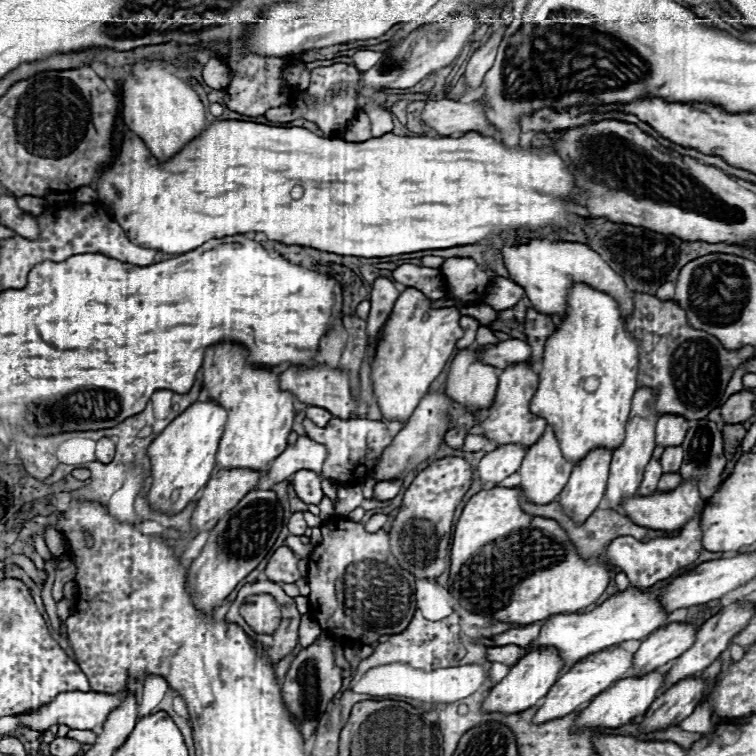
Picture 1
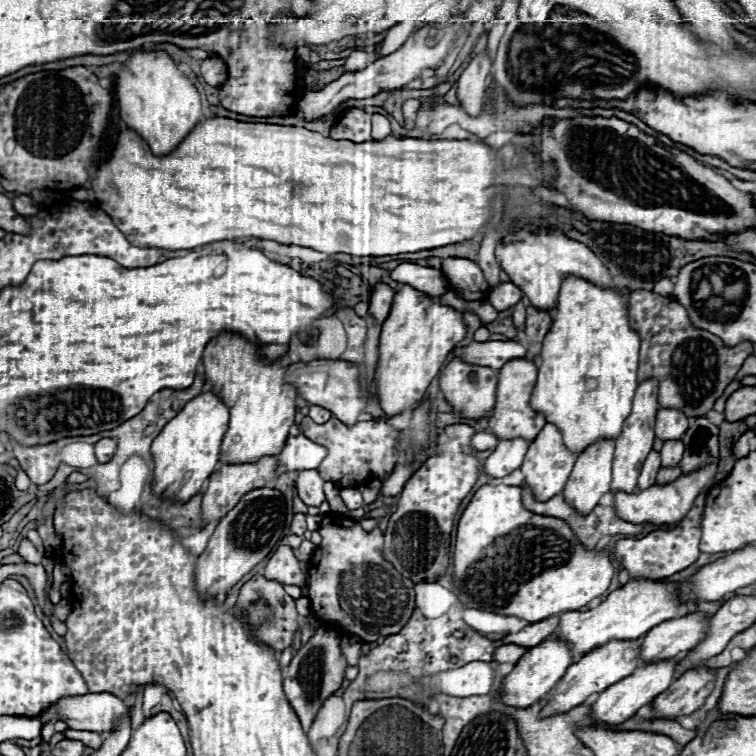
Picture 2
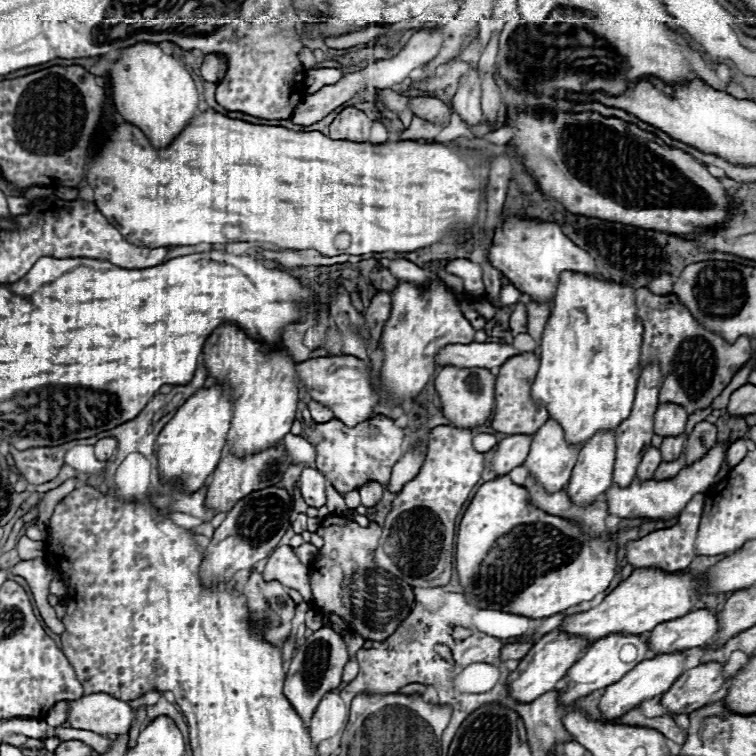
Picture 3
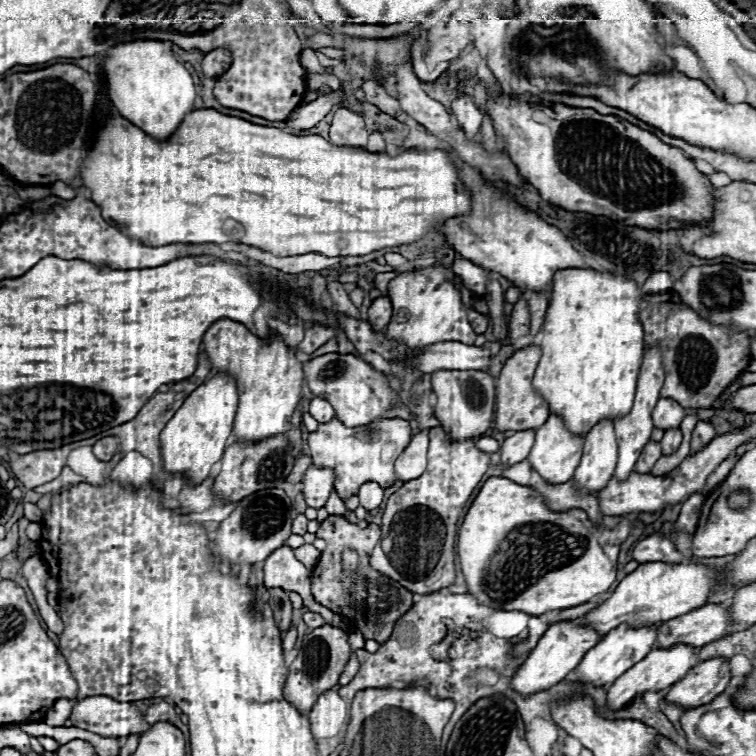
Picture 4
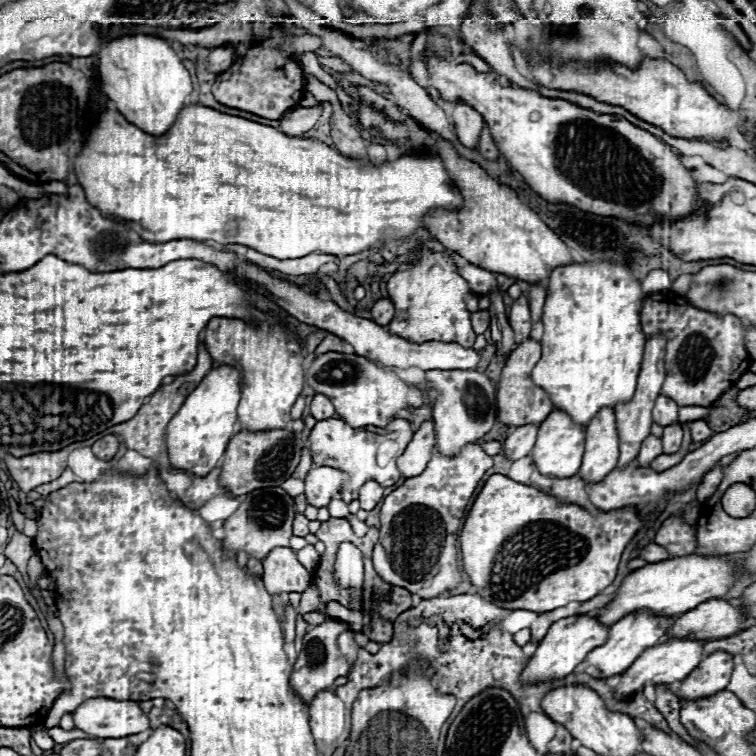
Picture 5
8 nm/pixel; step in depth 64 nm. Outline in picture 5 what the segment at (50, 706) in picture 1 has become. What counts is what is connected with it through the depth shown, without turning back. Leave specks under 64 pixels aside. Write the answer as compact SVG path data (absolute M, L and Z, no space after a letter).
M88 698L74 712L76 728L96 738L124 738L150 728L148 716L138 702L118 702L112 698Z

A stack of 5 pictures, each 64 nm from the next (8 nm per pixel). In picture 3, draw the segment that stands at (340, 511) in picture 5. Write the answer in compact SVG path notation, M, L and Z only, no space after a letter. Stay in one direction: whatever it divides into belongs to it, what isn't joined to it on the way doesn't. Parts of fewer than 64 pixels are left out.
M328 484L328 486L326 486L326 496L328 496L326 506L328 506L330 514L342 516L344 512L348 512L348 508L346 508L346 504L344 504L344 498L342 498L342 496L336 492L336 488L334 488L332 484Z

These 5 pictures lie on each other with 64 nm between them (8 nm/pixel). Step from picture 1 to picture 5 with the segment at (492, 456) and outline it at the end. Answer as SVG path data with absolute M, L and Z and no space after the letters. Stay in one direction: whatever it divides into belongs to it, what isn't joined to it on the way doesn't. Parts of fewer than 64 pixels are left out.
M526 424L524 428L516 428L504 442L504 450L502 454L508 460L518 460L524 458L532 452L534 442L536 442L536 434L538 434L538 426L536 424Z

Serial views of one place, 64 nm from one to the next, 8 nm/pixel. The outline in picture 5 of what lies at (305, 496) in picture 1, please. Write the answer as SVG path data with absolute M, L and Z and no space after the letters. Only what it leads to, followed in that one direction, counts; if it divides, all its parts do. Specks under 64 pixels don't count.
M330 466L312 468L306 476L306 492L304 492L308 504L316 508L328 506L328 502L338 494L340 484L344 484L344 480L348 480L348 476Z

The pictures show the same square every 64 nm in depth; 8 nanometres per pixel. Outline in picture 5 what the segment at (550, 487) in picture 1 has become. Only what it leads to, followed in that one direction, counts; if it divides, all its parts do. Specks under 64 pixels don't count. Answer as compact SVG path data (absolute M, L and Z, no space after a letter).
M554 410L554 412L550 412L548 420L544 420L544 424L540 424L538 440L530 452L530 458L544 476L570 478L580 468L580 460L582 460L582 452L584 452L584 436L586 436L584 428L576 428L576 424L572 424L572 420L568 420L568 416L564 416L564 412Z

